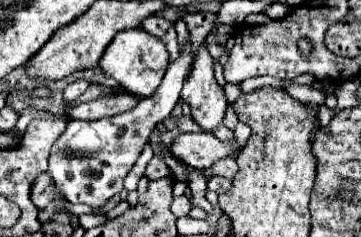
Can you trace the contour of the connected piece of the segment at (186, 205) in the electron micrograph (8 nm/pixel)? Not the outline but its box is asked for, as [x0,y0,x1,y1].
[171,195,191,218]

